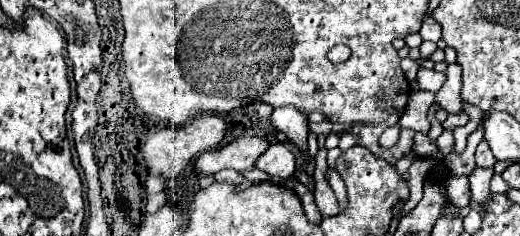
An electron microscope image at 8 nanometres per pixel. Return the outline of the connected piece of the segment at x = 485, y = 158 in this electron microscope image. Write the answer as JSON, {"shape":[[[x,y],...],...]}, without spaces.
{"shape":[[[482,141],[478,145],[478,149],[476,149],[476,165],[478,167],[494,167],[496,165],[496,157],[488,149],[488,143],[486,141]]]}

